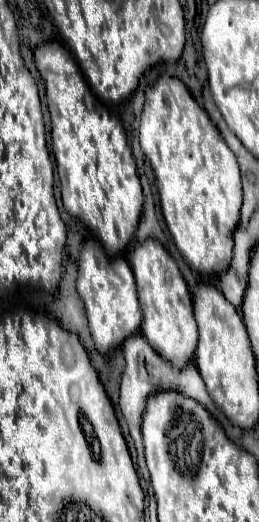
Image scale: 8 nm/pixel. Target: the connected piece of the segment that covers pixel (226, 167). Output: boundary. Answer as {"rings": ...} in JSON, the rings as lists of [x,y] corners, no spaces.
{"rings":[[[165,74],[145,92],[139,142],[155,172],[161,210],[181,256],[203,276],[219,274],[233,254],[231,234],[239,222],[241,174],[235,154],[183,80]]]}

